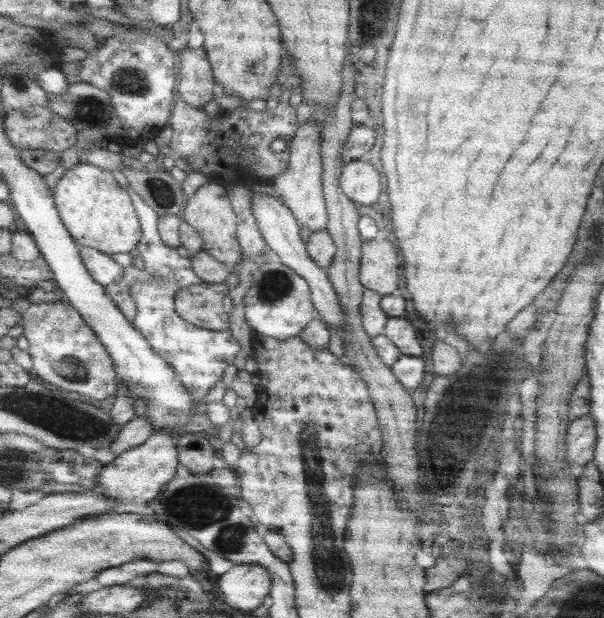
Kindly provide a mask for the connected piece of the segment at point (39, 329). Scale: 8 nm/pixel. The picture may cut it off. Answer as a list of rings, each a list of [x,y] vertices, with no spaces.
[[[67,301],[31,304],[23,311],[20,323],[23,325],[23,335],[29,342],[26,350],[32,359],[29,373],[35,380],[42,381],[48,387],[51,383],[97,401],[115,396],[119,381],[111,356],[97,340],[95,332],[83,321],[81,314]]]

